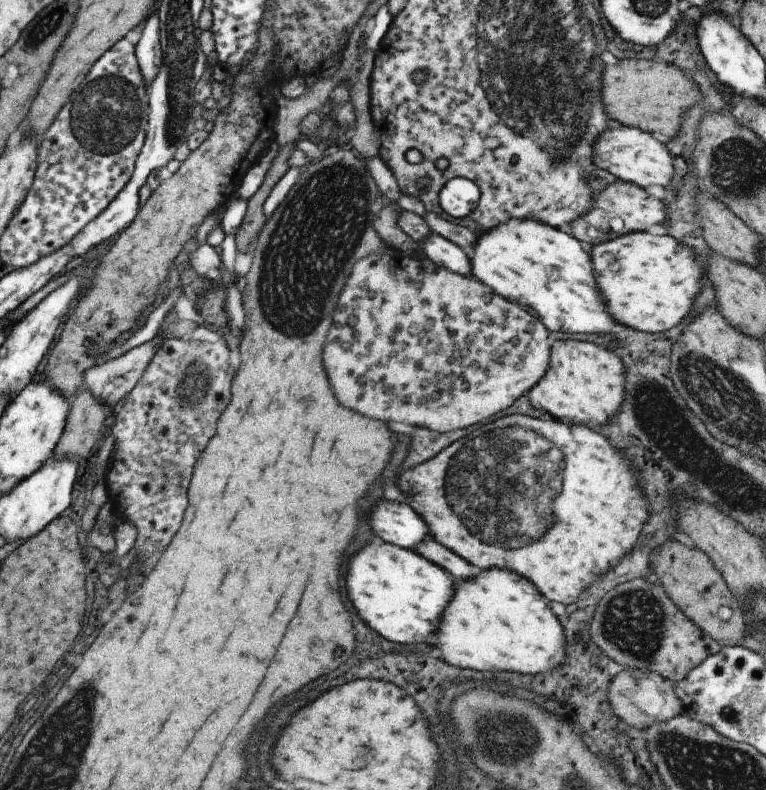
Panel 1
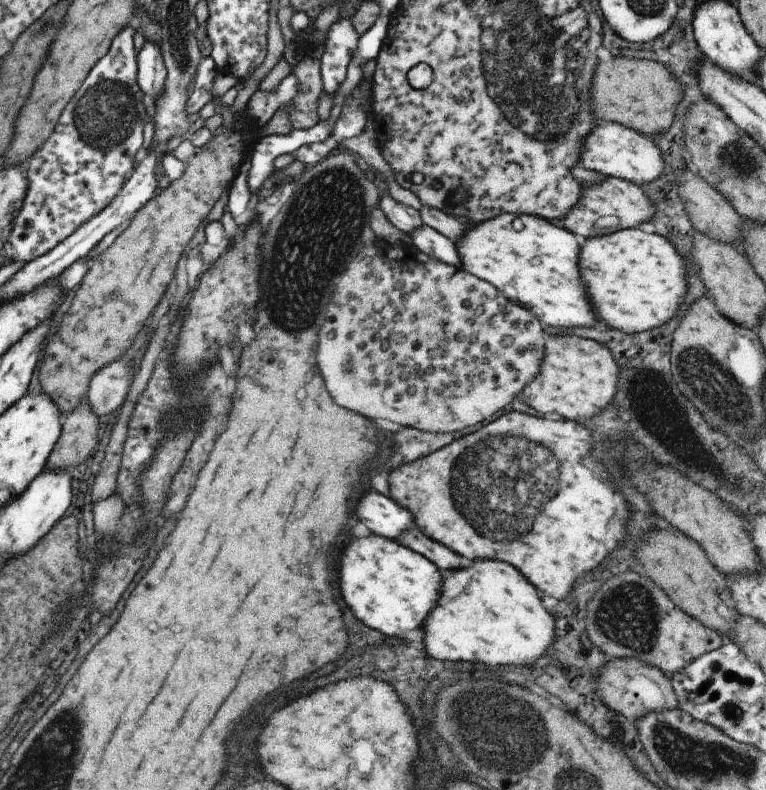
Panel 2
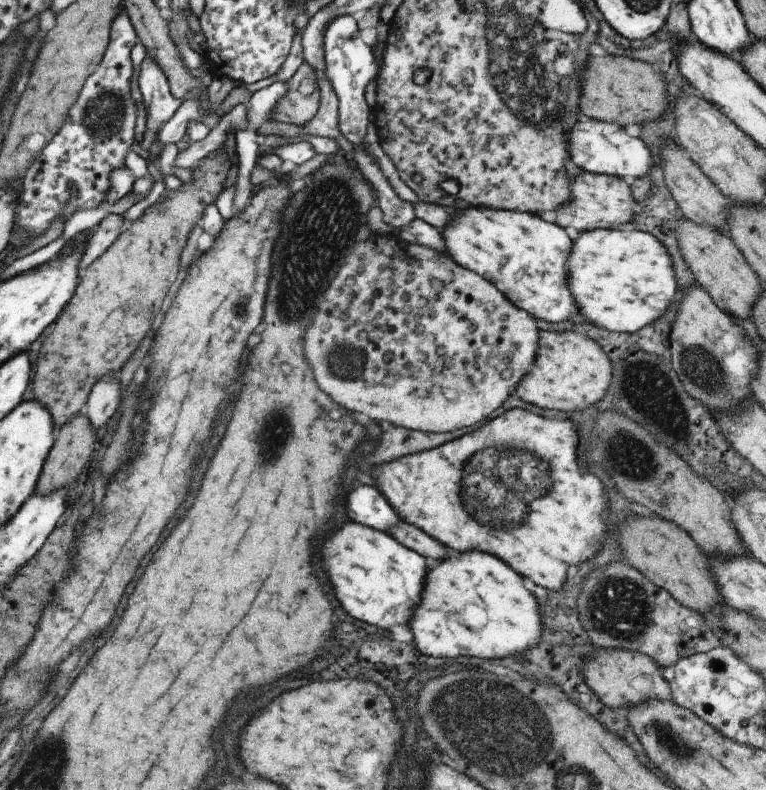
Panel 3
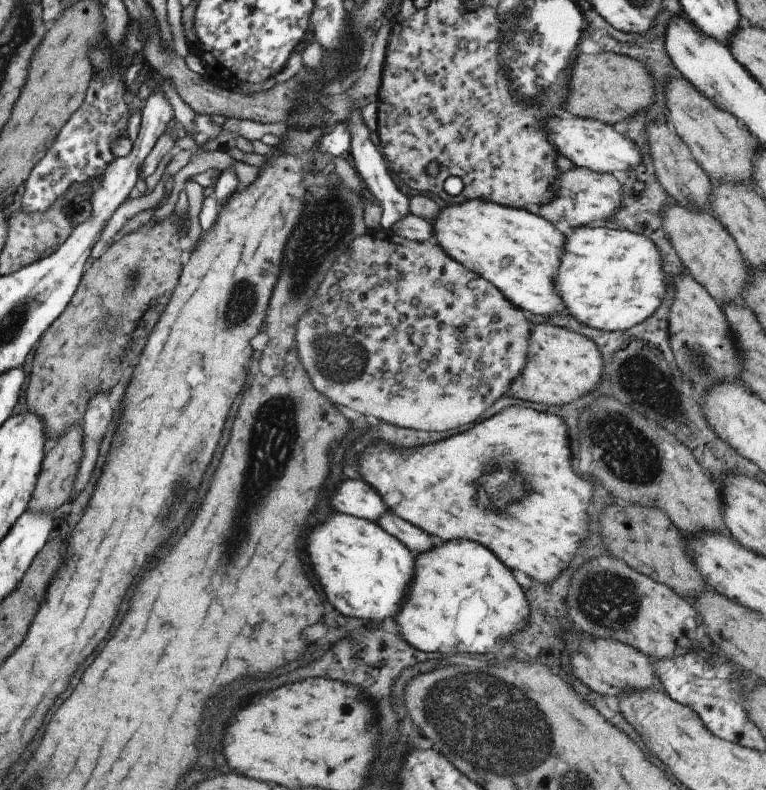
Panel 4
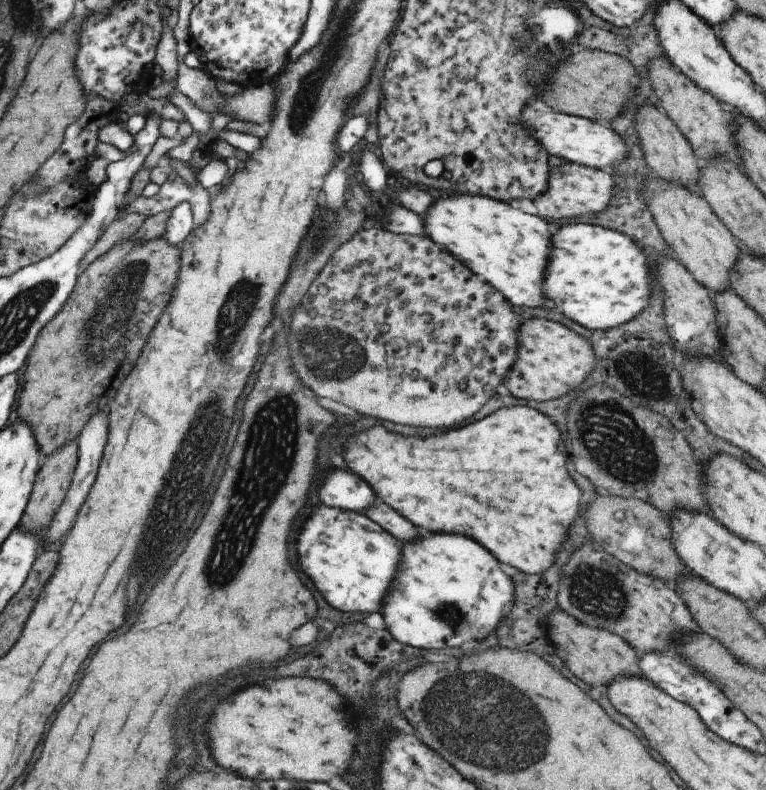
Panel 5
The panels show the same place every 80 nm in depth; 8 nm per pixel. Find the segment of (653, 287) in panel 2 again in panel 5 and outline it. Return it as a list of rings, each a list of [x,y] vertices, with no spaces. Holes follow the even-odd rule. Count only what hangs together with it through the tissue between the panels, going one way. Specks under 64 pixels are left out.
[[[574,223],[561,225],[550,236],[550,247],[546,258],[541,292],[548,306],[557,310],[565,318],[595,330],[607,330],[617,324],[631,321],[641,312],[649,298],[649,266],[643,248],[639,247],[624,234],[591,223]]]

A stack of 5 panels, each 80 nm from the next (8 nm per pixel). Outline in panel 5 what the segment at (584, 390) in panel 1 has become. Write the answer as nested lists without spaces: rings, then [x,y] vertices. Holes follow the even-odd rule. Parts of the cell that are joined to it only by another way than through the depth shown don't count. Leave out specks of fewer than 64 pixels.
[[[521,318],[516,340],[514,361],[500,378],[501,388],[513,398],[536,401],[559,398],[577,388],[593,368],[591,346],[561,323],[546,318]]]

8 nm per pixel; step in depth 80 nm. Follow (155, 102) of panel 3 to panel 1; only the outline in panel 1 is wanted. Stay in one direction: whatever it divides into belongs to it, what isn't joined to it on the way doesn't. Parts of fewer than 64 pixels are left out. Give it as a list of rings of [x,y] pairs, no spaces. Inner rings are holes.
[[[155,12],[147,18],[141,26],[141,32],[137,44],[134,45],[134,54],[143,76],[145,87],[157,76],[161,66],[161,52],[159,43],[159,22]]]

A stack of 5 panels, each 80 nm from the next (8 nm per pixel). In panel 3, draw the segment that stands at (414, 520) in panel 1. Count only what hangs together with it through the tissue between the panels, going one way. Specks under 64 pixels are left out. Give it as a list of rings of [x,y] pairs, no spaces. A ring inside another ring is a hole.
[[[369,486],[351,488],[345,496],[345,514],[369,528],[387,530],[397,520],[391,506],[383,500],[383,496]]]

